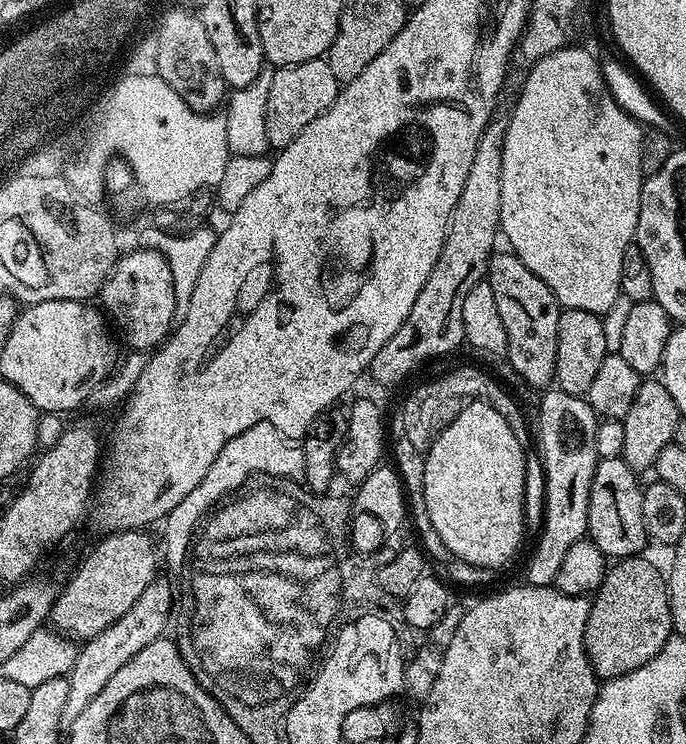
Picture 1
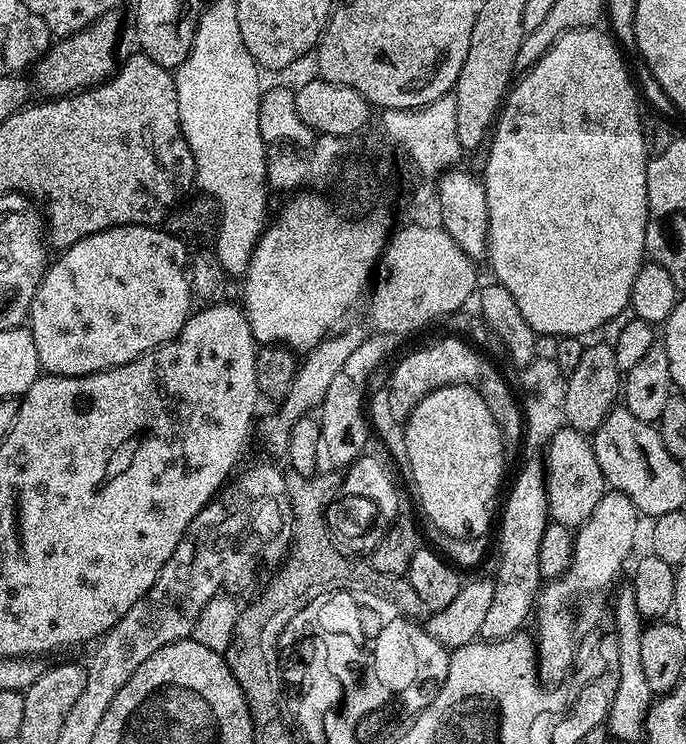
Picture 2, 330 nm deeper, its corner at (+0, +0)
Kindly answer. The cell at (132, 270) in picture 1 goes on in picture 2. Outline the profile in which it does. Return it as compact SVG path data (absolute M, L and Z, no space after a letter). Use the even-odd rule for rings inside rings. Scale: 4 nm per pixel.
M119 224L74 242L57 256L60 257L57 260L55 257L49 263L42 282L34 294L30 313L30 331L34 338L34 346L38 346L40 367L45 373L54 376L86 376L89 372L103 372L105 368L117 368L123 364L129 364L131 360L137 360L139 356L154 350L158 345L170 342L180 333L182 326L188 321L190 309L194 304L191 291L188 288L188 275L185 272L189 253L181 240L174 238L169 232L163 231L159 227L147 224Z

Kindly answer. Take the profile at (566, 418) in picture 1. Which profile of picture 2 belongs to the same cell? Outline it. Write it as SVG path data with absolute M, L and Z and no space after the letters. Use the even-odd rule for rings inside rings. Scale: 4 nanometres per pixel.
M528 460L524 464L524 469L521 470L520 473L516 476L516 481L512 484L512 493L508 496L508 501L503 501L502 504L502 512L504 508L504 517L499 517L498 520L498 528L500 524L500 561L496 564L496 576L494 575L494 599L490 601L490 611L486 613L486 622L482 622L482 630L480 631L480 636L486 640L505 640L508 636L515 636L517 633L521 631L520 628L524 624L524 619L531 617L533 615L535 606L536 606L536 598L540 594L540 590L542 587L542 577L540 575L540 570L538 568L538 542L542 542L542 534L546 530L546 526L550 522L550 517L548 514L548 485L546 483L546 468L543 463L540 464L536 460Z

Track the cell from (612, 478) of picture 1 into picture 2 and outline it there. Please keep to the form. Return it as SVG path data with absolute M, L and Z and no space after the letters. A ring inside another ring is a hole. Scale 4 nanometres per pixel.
M562 427L552 435L546 445L546 483L548 485L548 514L555 523L573 530L594 514L594 506L602 502L606 481L602 466L594 456L592 441L587 435L570 427Z

